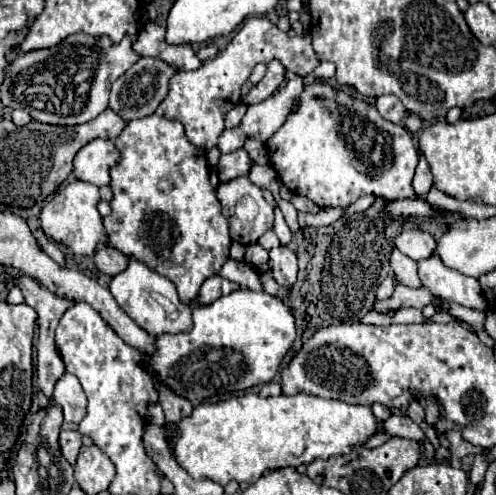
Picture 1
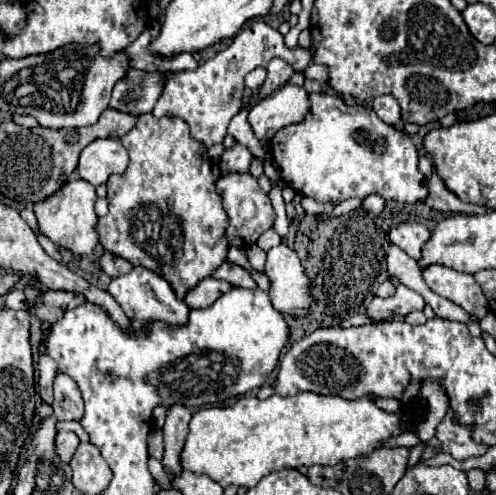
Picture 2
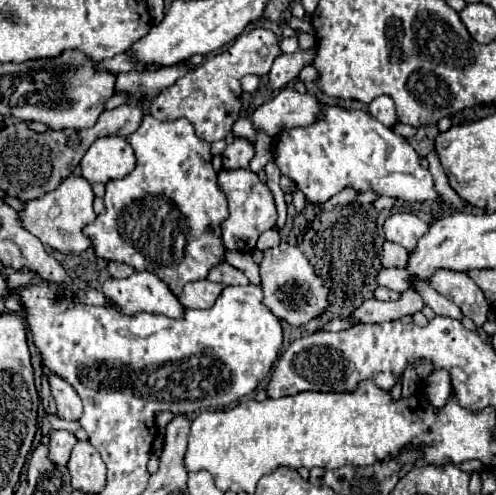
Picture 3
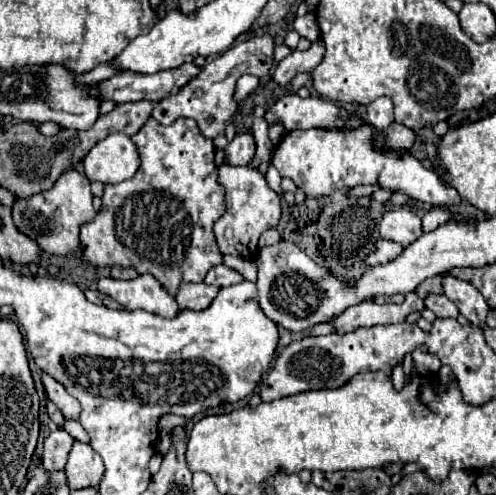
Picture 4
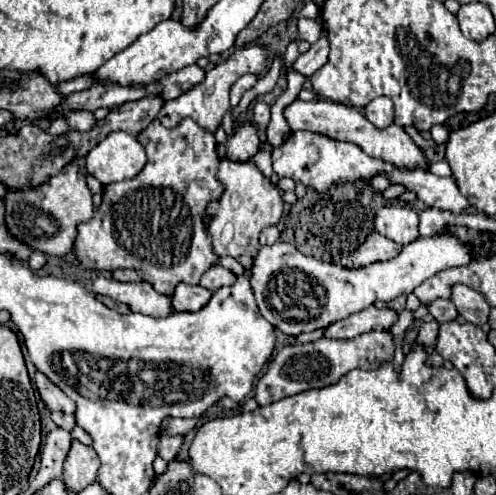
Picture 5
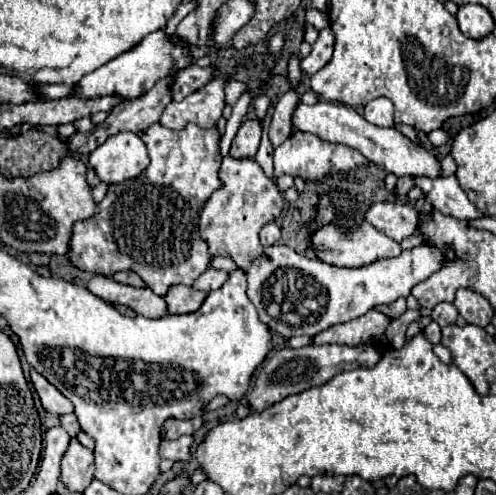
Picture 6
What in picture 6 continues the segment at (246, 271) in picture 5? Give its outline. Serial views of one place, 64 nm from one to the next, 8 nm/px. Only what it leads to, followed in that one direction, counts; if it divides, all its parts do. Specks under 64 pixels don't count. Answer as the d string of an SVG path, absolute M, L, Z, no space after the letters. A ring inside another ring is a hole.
M216 256L216 258L212 258L210 266L212 266L212 268L218 268L218 270L226 270L226 272L232 272L232 270L238 268L238 266L234 264L232 258L224 258L224 256Z

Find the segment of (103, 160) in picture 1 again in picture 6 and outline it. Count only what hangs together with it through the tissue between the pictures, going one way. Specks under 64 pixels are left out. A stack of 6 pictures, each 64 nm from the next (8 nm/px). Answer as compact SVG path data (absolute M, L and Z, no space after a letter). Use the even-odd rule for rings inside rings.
M118 132L90 154L88 164L102 182L116 184L140 176L150 164L150 158L146 144L138 134Z

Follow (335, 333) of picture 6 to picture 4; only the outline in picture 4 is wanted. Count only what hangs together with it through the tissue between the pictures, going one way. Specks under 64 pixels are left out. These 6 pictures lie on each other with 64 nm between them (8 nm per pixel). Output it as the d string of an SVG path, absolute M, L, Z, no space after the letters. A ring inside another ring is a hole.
M416 292L406 294L402 304L376 304L374 300L360 302L346 312L342 312L336 320L336 332L352 332L358 326L376 326L376 324L396 324L404 322L404 318L412 312L420 312L424 302Z

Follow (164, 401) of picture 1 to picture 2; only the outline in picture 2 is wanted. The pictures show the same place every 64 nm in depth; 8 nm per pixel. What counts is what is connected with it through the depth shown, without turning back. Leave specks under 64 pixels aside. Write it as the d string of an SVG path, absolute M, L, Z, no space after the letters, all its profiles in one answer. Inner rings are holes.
M172 404L166 408L166 424L162 428L164 432L164 468L166 472L178 474L182 470L180 466L180 452L184 446L184 440L188 436L188 422L192 418L190 408L184 408L182 404Z

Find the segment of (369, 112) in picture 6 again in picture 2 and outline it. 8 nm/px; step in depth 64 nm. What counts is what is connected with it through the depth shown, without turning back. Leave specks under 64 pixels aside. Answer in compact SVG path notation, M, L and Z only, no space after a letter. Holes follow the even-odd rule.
M378 96L372 102L372 108L378 114L378 118L384 120L386 124L400 126L400 122L402 122L402 118L400 118L400 104L398 104L398 100L394 96Z

